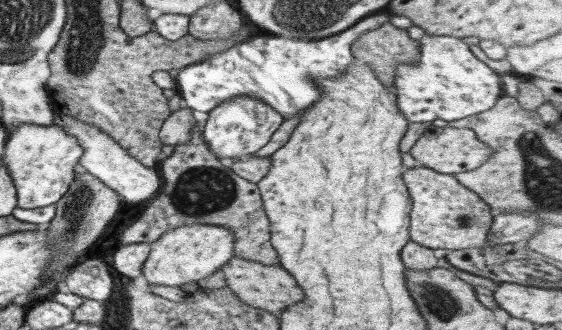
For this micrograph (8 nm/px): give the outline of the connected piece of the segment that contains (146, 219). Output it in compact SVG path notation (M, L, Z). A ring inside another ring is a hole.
M196 124L190 142L175 144L173 154L159 162L156 169L161 176L161 189L155 198L149 200L139 219L119 235L120 244L154 243L164 232L179 226L216 224L232 230L235 257L282 266L270 241L270 222L263 208L259 187L223 166L201 134Z

